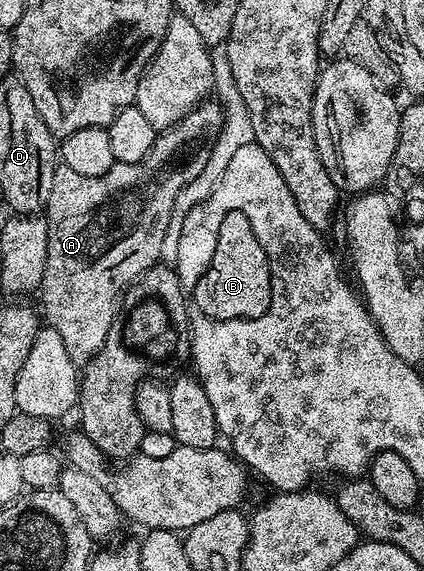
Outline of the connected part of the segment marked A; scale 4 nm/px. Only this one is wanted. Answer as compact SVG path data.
M217 99L203 100L180 122L155 135L152 150L143 160L135 164L115 162L103 176L84 178L84 174L76 174L76 170L55 167L52 190L44 209L48 226L48 262L44 262L40 312L45 323L64 338L64 346L68 346L68 354L76 366L85 366L102 349L108 334L114 331L120 316L118 295L122 291L123 295L162 260L164 234L168 234L176 198L180 190L184 190L184 186L188 186L188 182L192 182L192 178L196 178L196 174L204 168L204 162L208 160L222 129L223 115L223 105Z

